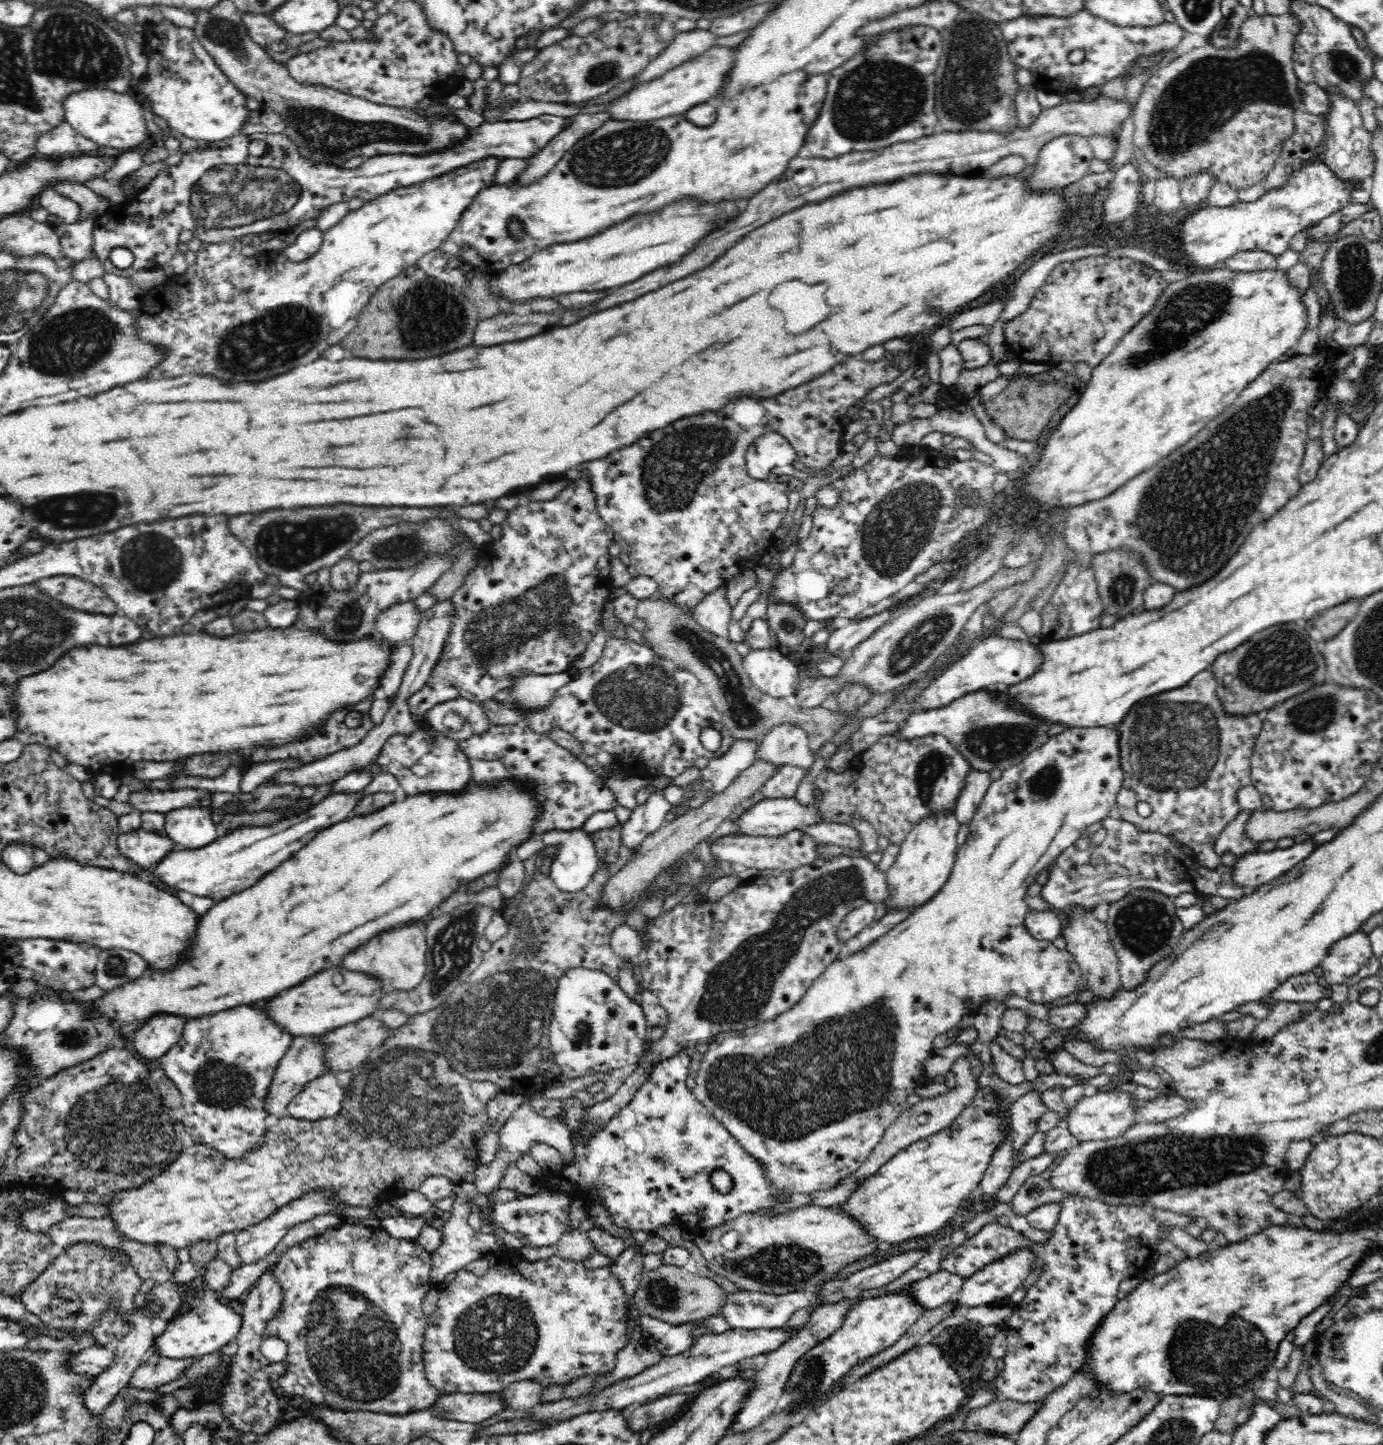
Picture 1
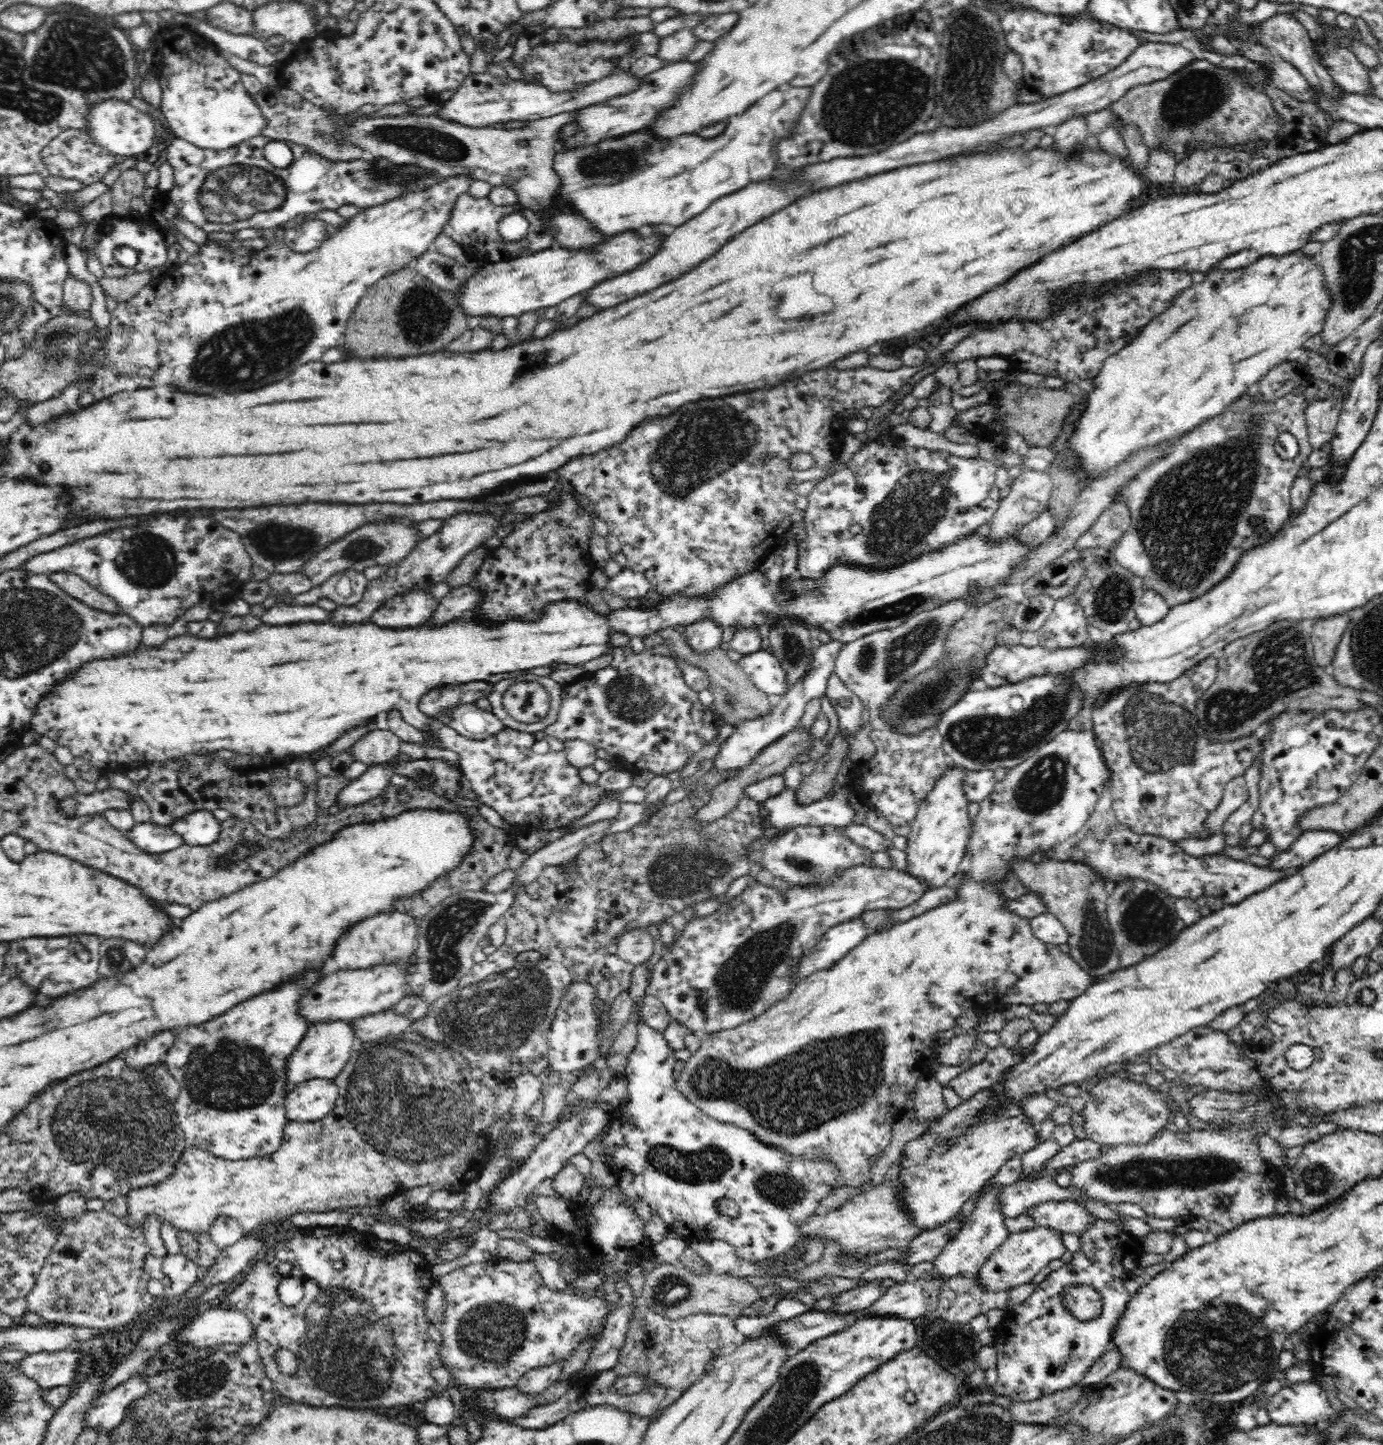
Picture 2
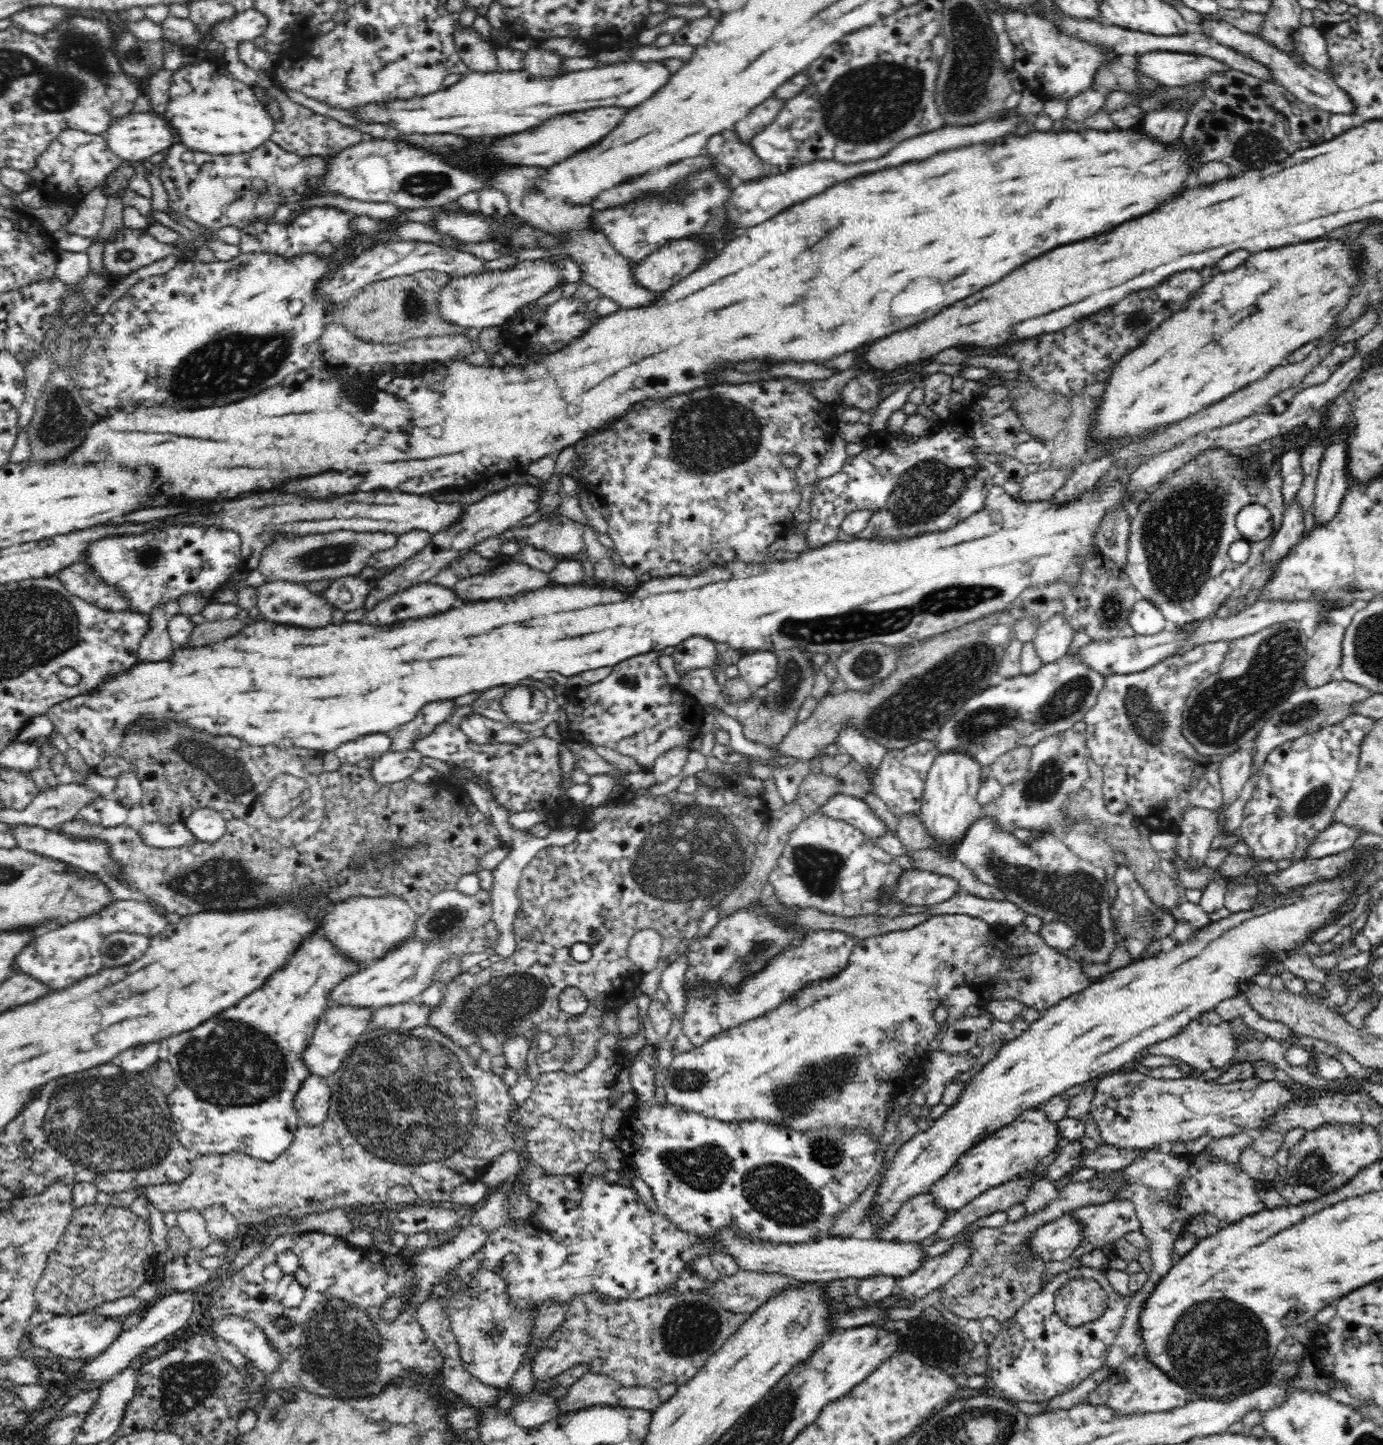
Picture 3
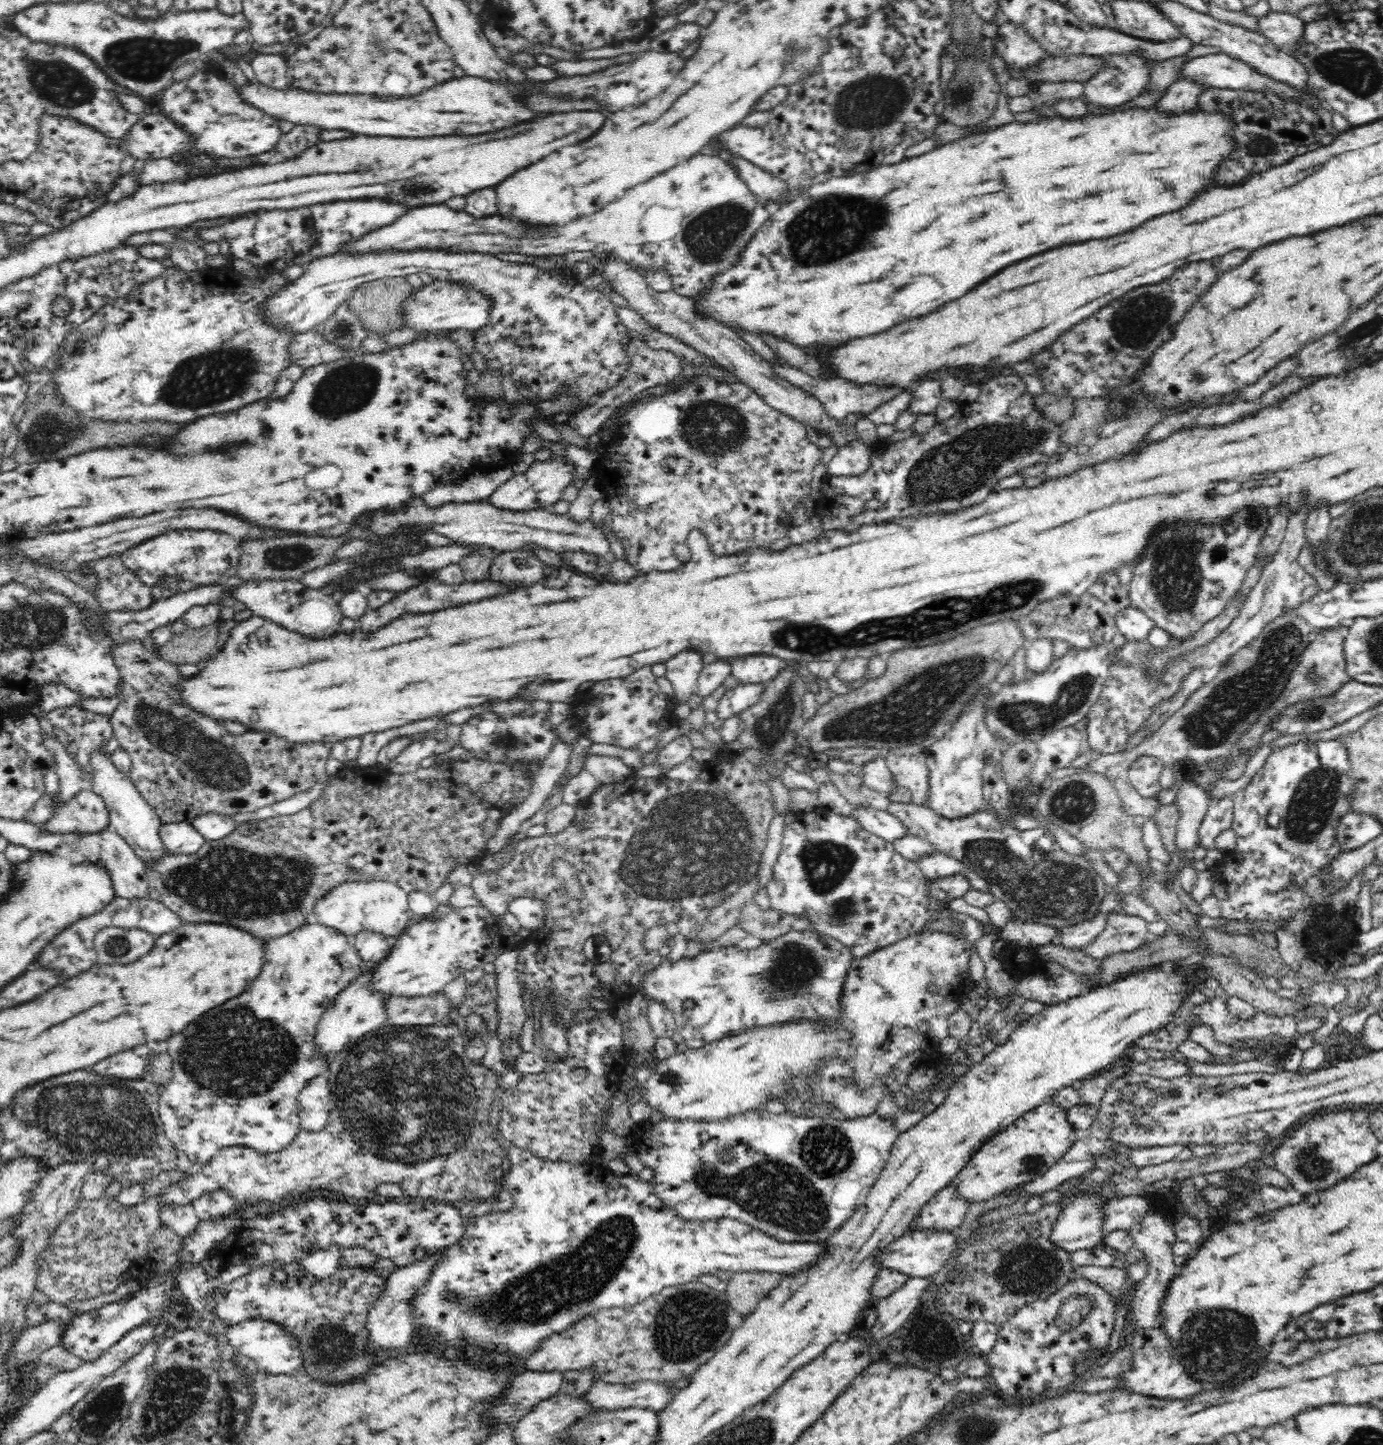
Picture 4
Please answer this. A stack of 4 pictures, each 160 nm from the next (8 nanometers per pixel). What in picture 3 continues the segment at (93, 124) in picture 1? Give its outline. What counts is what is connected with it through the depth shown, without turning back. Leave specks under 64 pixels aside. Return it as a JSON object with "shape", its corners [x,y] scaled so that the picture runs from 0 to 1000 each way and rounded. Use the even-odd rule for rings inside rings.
{"shape":[[[108,76],[105,78],[95,78],[82,82],[75,95],[81,106],[91,111],[107,111],[114,106],[120,106],[126,99],[130,98],[122,84],[118,80]]]}

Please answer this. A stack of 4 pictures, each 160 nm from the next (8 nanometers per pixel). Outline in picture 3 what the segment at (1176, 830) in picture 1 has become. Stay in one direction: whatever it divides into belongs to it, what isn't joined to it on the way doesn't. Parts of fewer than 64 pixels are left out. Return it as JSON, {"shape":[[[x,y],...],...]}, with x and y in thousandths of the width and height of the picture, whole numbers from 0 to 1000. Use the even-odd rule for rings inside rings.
{"shape":[[[892,443],[873,444],[853,453],[843,455],[829,464],[799,469],[800,472],[794,481],[792,489],[785,493],[783,498],[785,504],[781,509],[784,510],[784,513],[789,520],[790,530],[797,534],[797,549],[798,558],[801,561],[808,564],[814,558],[818,558],[818,561],[822,565],[821,570],[828,574],[837,576],[849,575],[855,566],[855,561],[859,558],[867,558],[881,563],[879,579],[886,576],[886,558],[881,536],[881,529],[886,523],[866,522],[862,516],[856,511],[853,502],[859,481],[869,471],[881,465],[891,444]]]}

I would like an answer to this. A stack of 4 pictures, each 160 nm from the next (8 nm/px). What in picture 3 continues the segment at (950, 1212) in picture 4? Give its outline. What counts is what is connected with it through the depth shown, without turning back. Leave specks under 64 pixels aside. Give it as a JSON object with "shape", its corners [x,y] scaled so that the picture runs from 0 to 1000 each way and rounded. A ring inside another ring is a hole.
{"shape":[[[672,826],[664,826],[652,833],[646,844],[630,856],[649,860],[664,860],[674,855],[681,848],[685,837],[678,835]]]}

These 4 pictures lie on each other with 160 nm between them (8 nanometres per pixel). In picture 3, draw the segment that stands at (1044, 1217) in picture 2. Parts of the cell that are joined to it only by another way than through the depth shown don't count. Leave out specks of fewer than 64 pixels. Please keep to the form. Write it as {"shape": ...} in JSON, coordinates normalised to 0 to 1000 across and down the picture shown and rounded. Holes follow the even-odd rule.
{"shape":[[[805,829],[795,834],[783,835],[774,839],[784,848],[786,858],[792,862],[805,861],[814,853],[824,848],[821,833],[814,829]]]}

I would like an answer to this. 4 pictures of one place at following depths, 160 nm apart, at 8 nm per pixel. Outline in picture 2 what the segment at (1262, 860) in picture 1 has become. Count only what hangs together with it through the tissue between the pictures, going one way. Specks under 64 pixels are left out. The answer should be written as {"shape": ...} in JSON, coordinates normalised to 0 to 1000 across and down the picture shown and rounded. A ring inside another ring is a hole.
{"shape":[[[965,574],[942,575],[931,589],[922,590],[918,599],[927,602],[944,599],[967,586],[970,582],[972,582],[970,578]]]}

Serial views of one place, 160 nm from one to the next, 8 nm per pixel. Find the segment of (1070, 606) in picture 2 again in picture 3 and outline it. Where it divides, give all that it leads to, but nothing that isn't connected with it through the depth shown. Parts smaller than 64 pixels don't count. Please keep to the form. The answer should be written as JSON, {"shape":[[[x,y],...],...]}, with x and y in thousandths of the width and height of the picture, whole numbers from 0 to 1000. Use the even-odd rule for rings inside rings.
{"shape":[[[763,425],[749,435],[747,447],[754,460],[764,458],[773,453],[774,445],[777,440],[774,431],[769,426]]]}

